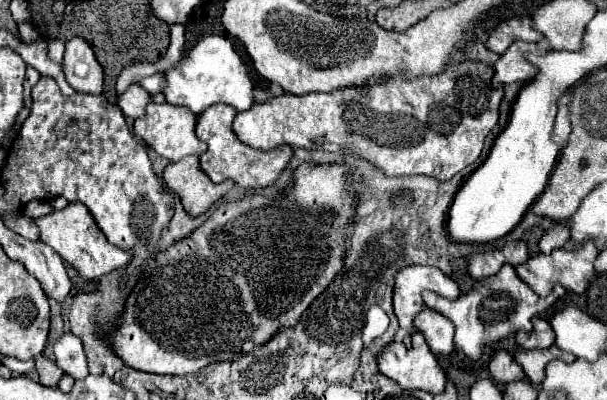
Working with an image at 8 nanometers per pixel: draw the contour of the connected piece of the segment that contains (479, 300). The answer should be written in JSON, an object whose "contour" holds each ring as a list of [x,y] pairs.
{"contour":[[[505,263],[497,275],[479,279],[469,293],[463,293],[455,301],[447,297],[439,297],[435,291],[425,291],[423,301],[427,307],[439,309],[439,313],[451,319],[451,323],[455,325],[455,345],[469,359],[479,359],[483,353],[483,347],[499,343],[507,335],[515,335],[517,329],[531,331],[533,329],[531,319],[551,309],[553,303],[561,299],[563,295],[565,295],[565,289],[561,285],[555,285],[547,297],[539,297],[527,283],[523,283],[517,277],[515,269],[509,263]]]}

